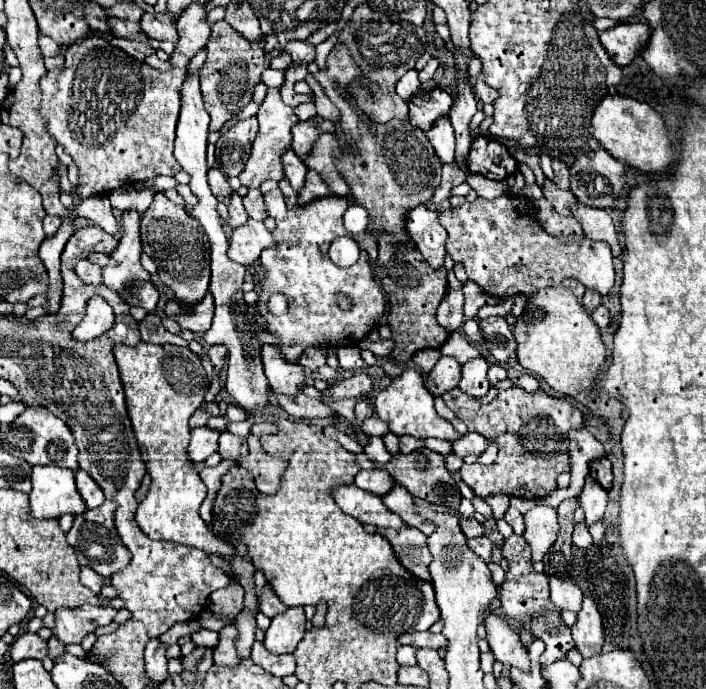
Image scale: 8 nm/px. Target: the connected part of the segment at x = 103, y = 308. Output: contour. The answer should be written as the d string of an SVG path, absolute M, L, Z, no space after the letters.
M93 296L87 304L87 314L83 318L83 322L73 330L73 336L81 342L93 340L97 336L101 336L103 332L107 332L113 326L115 314L113 308L99 296Z

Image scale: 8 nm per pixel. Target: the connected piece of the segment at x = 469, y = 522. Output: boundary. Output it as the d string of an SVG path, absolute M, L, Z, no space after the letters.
M461 518L461 530L467 538L483 536L483 524L479 524L475 518Z

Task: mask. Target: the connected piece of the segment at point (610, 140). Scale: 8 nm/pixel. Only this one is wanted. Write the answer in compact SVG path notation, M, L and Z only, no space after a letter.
M607 94L593 112L591 134L613 158L643 172L663 172L673 162L673 152L663 118L649 104L635 98Z

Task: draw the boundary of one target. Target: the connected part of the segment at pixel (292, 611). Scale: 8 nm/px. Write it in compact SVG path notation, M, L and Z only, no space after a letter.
M303 606L287 608L287 612L275 616L265 632L265 648L271 654L291 654L305 636L305 612Z

